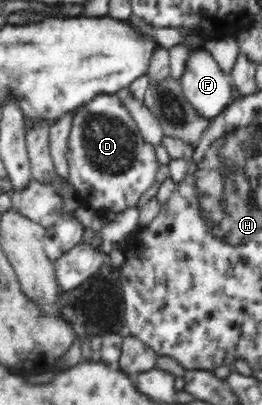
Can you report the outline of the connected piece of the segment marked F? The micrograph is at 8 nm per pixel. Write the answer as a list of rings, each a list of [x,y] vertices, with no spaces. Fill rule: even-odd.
[[[203,47],[190,53],[186,59],[184,74],[179,78],[185,99],[192,104],[198,114],[212,119],[220,114],[233,100],[232,77],[227,75]]]

